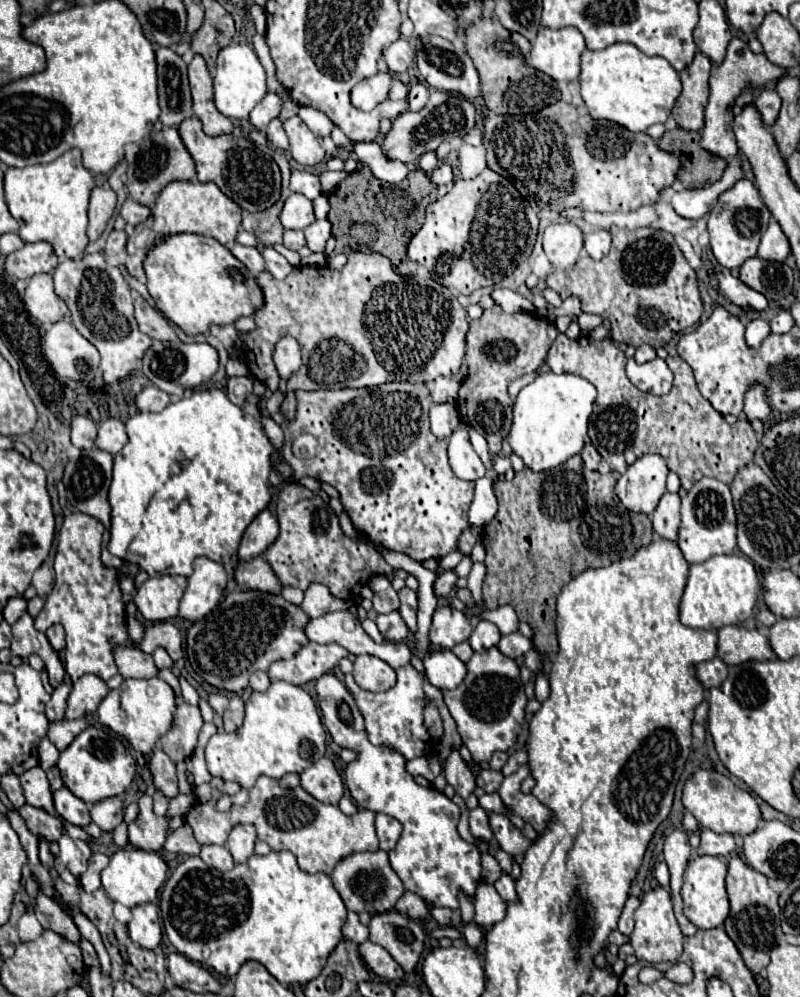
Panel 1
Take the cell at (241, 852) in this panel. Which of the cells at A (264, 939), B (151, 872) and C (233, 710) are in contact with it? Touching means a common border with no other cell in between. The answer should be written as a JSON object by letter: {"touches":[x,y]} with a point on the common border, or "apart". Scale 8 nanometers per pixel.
{"A":{"touches":[245,861]},"B":"apart","C":"apart"}

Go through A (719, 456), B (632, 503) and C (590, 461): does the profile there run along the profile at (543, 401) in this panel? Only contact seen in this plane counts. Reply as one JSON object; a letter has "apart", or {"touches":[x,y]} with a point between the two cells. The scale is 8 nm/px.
{"A":{"touches":[595,397]},"B":"apart","C":{"touches":[583,445]}}

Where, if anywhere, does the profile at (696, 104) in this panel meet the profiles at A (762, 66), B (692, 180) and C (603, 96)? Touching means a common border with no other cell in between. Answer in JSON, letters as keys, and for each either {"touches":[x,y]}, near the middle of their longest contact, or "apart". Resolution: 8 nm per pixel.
{"A":{"touches":[708,98]},"B":{"touches":[689,130]},"C":{"touches":[679,94]}}

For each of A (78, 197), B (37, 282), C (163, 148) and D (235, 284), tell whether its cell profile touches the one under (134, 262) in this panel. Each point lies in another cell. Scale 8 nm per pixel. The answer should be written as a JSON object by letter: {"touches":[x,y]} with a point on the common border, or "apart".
{"A":"apart","B":"apart","C":{"touches":[167,184]},"D":{"touches":[173,233]}}

